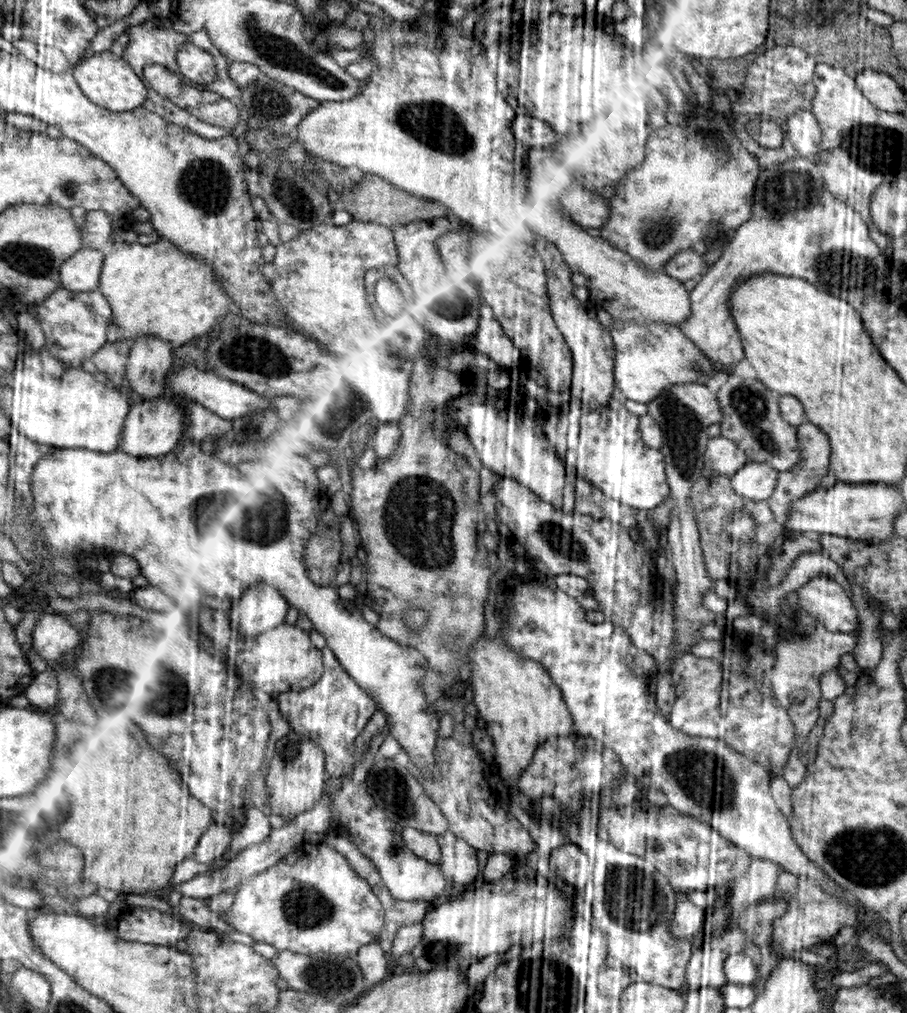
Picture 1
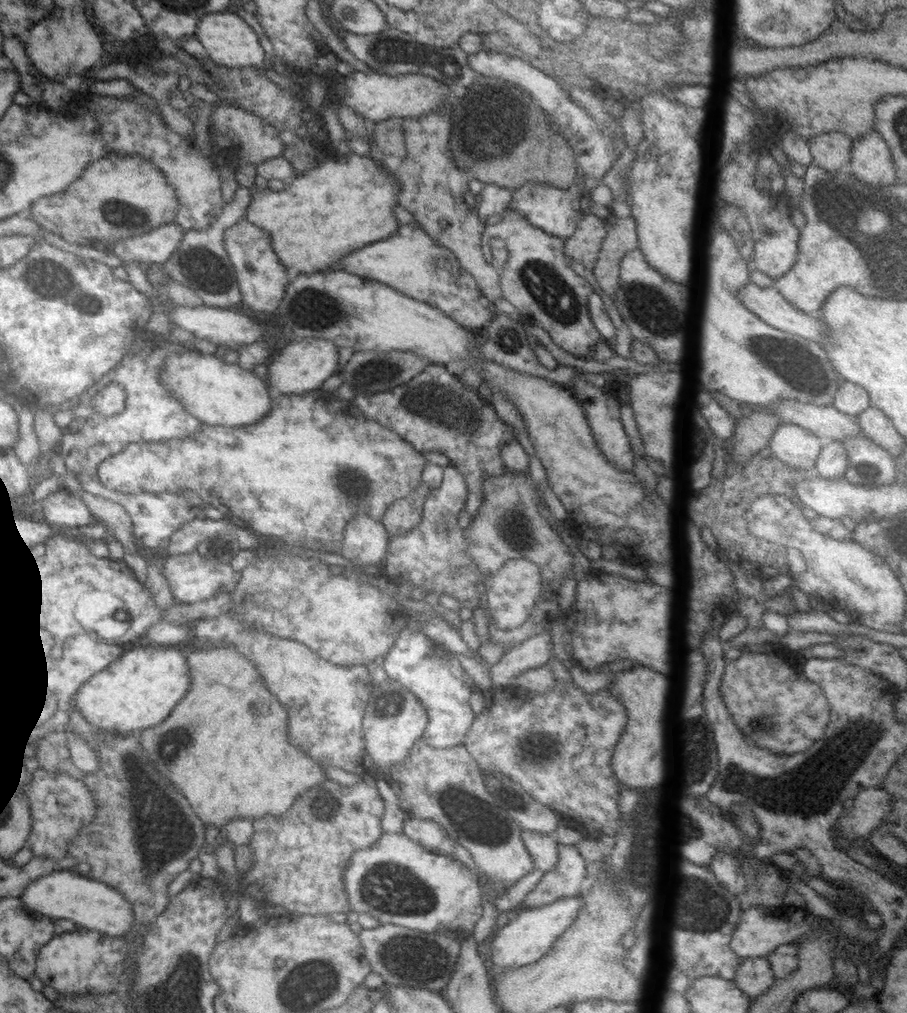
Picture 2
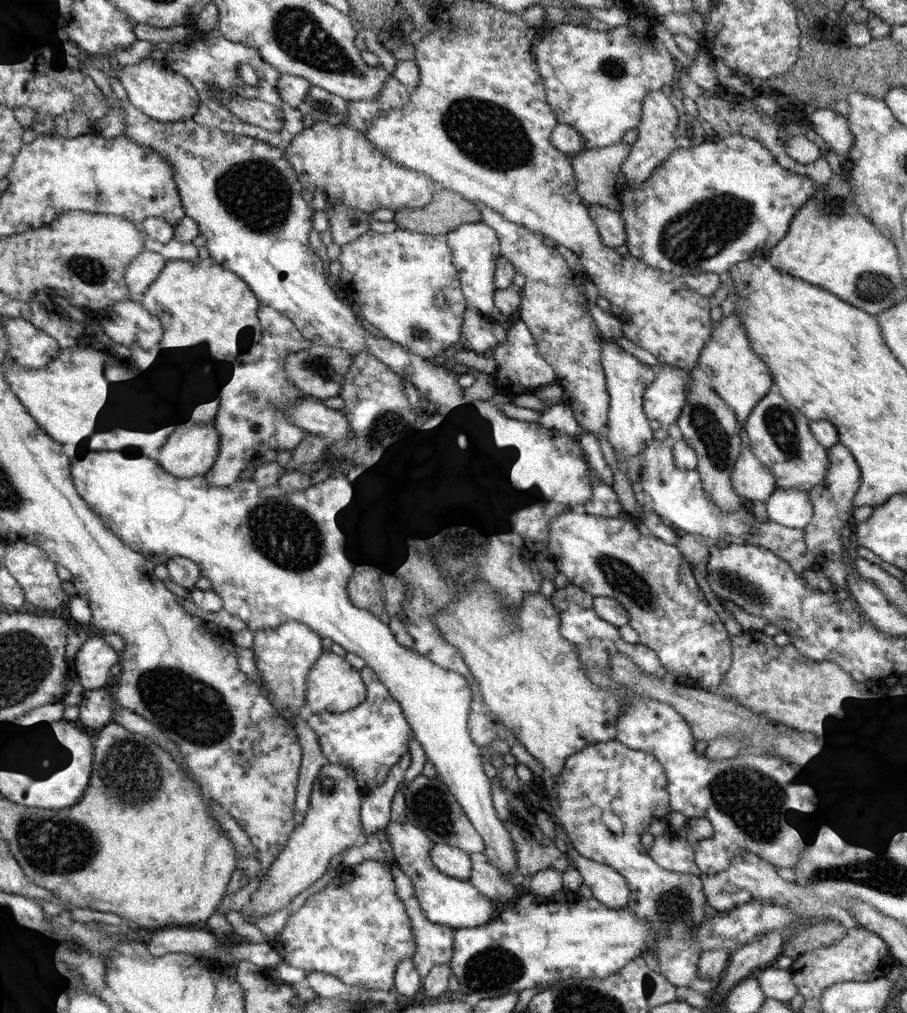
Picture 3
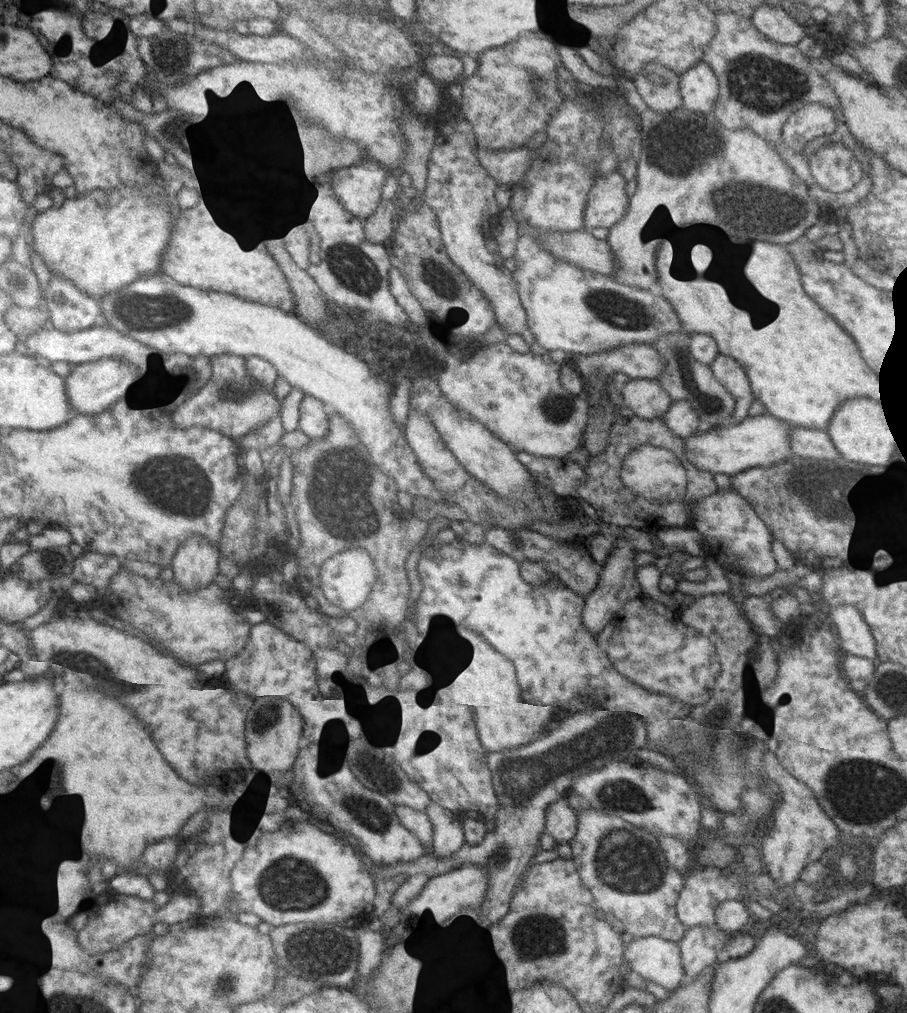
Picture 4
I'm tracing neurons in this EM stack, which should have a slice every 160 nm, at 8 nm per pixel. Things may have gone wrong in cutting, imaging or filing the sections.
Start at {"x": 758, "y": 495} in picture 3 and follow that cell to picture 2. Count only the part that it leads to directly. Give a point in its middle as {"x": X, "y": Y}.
{"x": 791, "y": 445}

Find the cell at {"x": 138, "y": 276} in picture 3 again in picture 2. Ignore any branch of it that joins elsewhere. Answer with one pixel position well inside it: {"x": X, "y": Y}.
{"x": 159, "y": 246}

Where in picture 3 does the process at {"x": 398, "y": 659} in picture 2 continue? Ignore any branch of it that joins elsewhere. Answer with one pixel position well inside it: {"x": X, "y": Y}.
{"x": 369, "y": 741}

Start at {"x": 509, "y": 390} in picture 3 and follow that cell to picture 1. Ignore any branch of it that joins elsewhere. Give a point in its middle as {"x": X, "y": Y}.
{"x": 490, "y": 341}

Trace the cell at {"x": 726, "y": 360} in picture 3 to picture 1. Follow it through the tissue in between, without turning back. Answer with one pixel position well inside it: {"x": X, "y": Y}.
{"x": 796, "y": 229}

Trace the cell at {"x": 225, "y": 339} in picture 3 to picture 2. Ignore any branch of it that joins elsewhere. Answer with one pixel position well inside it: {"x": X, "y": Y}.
{"x": 323, "y": 215}

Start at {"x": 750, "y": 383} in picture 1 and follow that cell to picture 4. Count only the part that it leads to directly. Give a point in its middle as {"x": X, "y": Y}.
{"x": 685, "y": 379}

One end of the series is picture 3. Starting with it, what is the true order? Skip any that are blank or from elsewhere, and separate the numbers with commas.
3, 1, 4, 2

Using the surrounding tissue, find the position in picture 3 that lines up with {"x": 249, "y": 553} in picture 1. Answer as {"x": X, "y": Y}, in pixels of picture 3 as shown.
{"x": 291, "y": 578}

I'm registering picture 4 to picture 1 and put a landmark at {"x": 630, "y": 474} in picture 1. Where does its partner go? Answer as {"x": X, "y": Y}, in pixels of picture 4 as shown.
{"x": 547, "y": 424}

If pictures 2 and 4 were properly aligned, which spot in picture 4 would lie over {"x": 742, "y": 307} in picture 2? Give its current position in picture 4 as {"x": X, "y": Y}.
{"x": 594, "y": 267}

